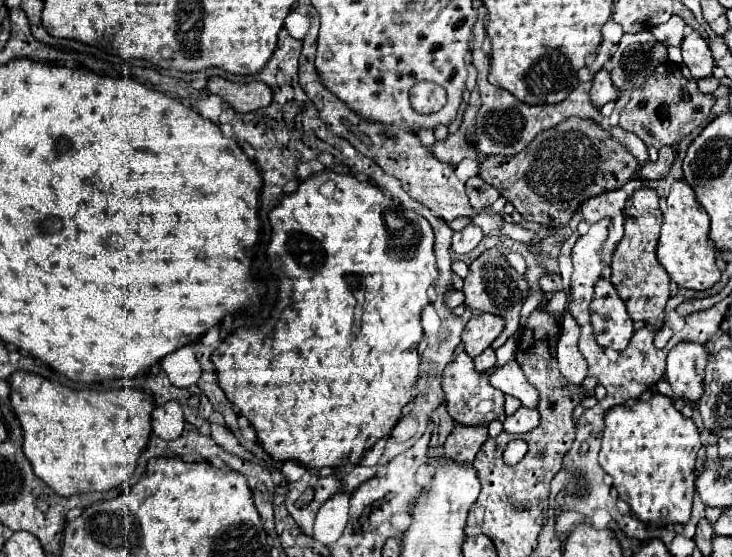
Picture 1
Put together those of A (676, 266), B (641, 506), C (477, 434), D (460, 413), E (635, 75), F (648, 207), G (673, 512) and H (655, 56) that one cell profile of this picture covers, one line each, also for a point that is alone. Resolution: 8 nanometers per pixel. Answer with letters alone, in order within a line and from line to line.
A
B G
C
D
E H
F

